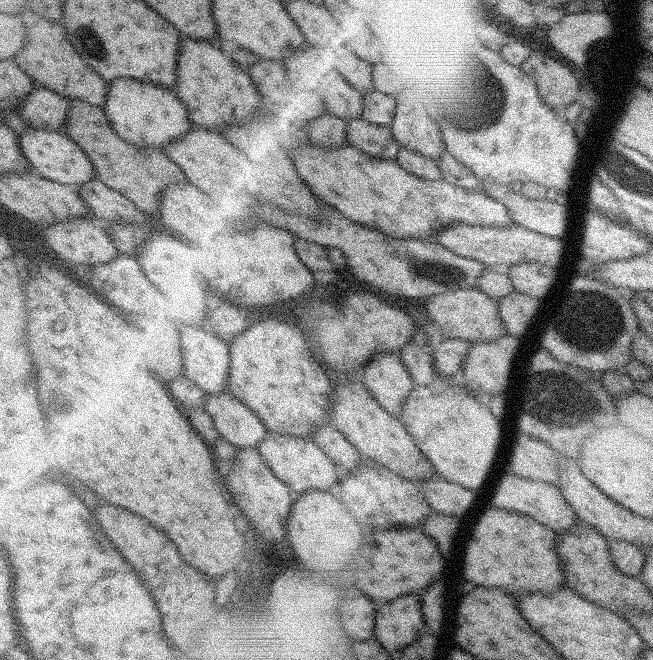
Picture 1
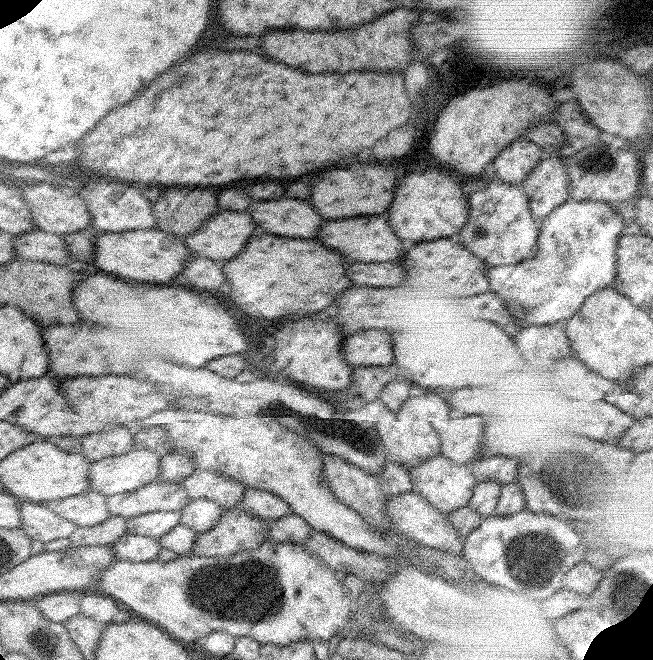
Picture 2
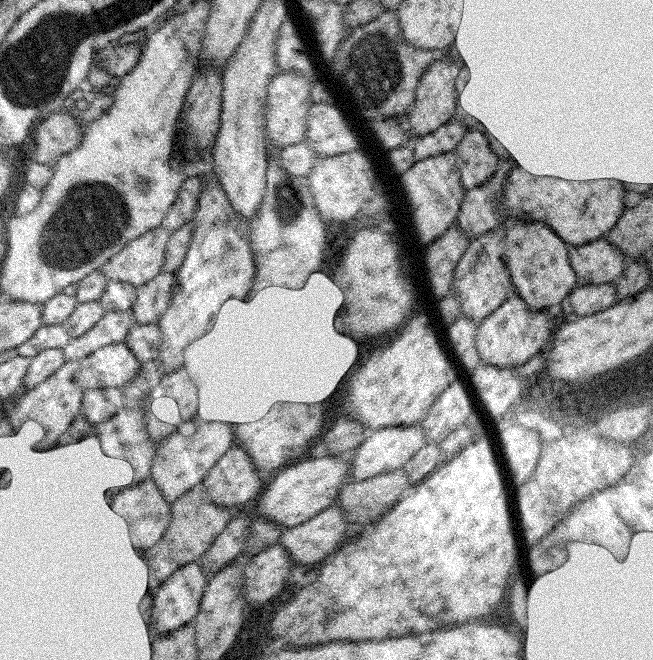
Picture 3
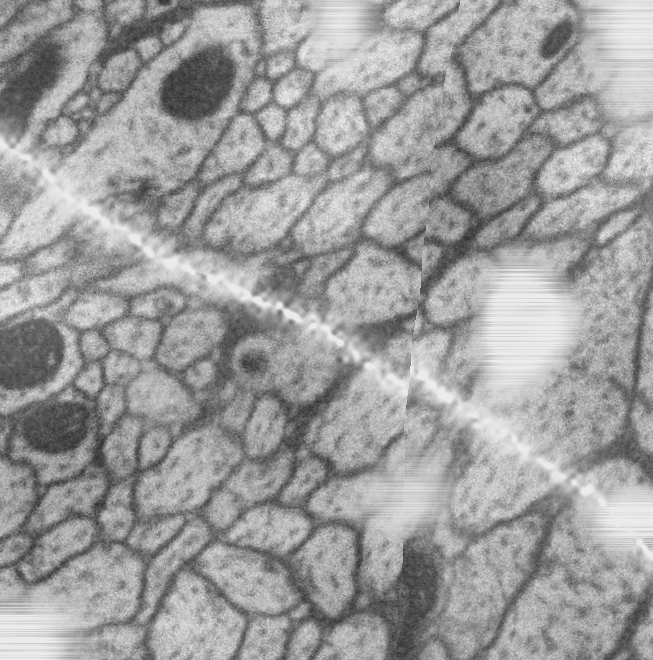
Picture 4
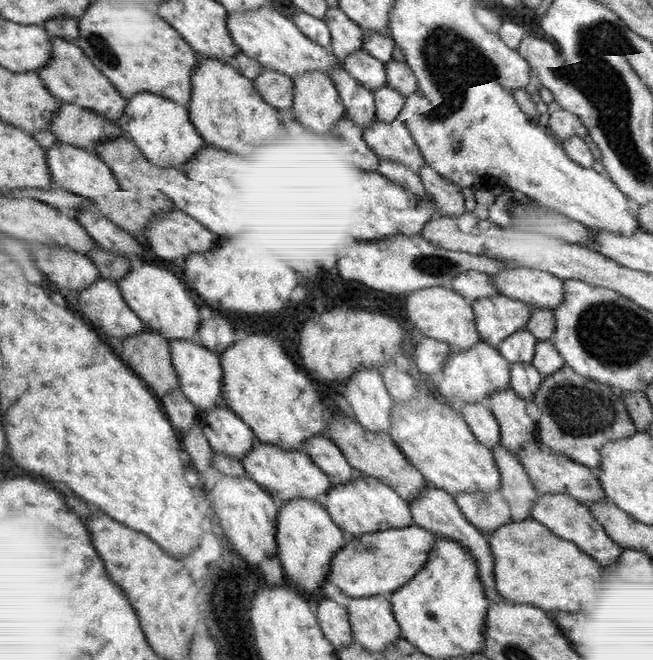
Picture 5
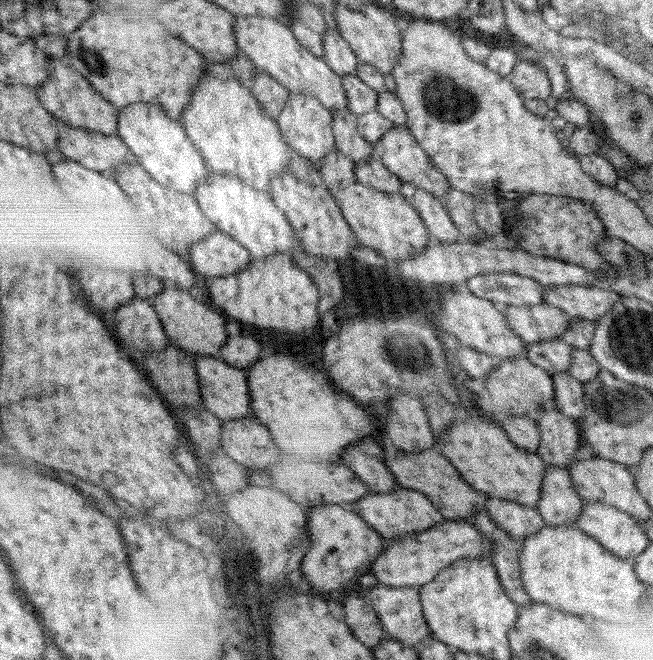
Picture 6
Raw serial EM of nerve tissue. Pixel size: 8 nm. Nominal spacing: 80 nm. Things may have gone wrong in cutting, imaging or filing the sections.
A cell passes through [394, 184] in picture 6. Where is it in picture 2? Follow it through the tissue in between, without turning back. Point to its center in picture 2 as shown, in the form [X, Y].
[224, 490]

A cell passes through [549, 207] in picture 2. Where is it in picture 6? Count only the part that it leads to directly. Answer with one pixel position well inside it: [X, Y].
[398, 608]

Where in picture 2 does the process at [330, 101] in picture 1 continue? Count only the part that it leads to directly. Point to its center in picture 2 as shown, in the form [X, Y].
[156, 496]

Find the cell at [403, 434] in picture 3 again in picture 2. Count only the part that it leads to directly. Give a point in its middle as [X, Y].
[217, 238]

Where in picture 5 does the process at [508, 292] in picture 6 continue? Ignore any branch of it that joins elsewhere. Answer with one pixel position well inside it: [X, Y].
[473, 285]

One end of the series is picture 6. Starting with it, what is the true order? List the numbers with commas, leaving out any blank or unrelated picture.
6, 4, 5, 3, 1, 2

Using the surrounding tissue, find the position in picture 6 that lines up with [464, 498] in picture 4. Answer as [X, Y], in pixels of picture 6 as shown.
[189, 497]

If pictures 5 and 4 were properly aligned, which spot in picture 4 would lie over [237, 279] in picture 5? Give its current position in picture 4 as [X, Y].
[389, 283]

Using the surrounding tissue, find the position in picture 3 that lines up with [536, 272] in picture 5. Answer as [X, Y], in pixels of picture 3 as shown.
[272, 91]

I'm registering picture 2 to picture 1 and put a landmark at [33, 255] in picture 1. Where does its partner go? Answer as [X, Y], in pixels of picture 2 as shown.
[45, 167]

